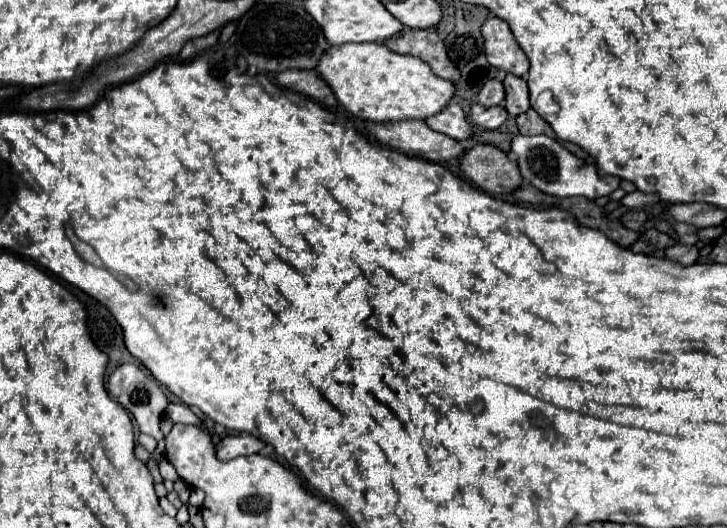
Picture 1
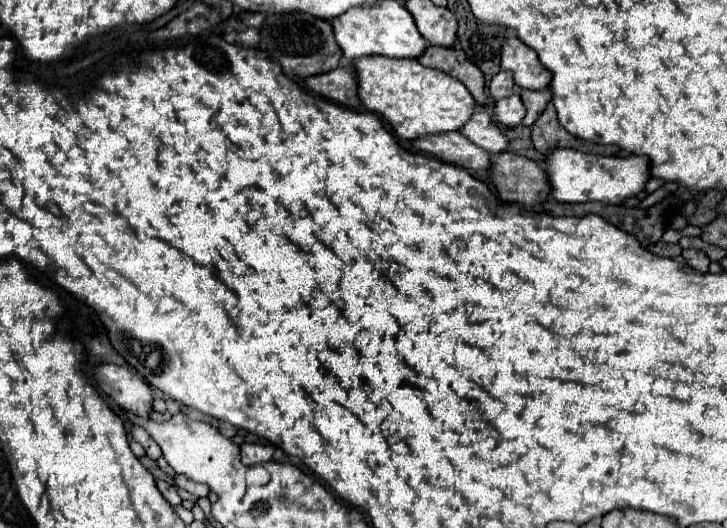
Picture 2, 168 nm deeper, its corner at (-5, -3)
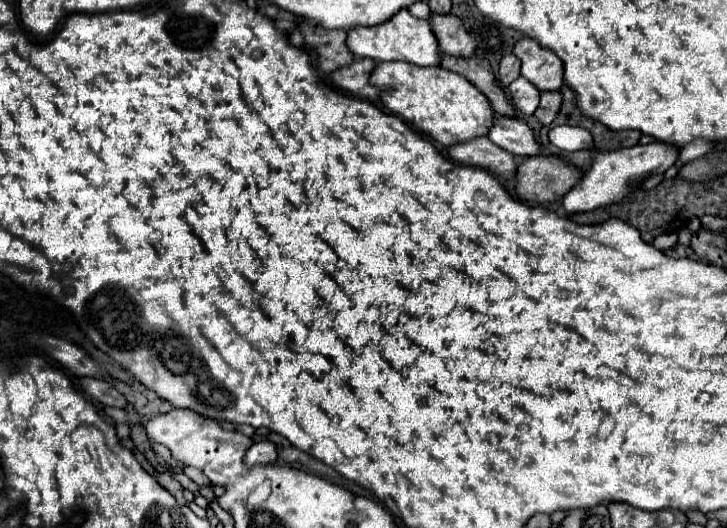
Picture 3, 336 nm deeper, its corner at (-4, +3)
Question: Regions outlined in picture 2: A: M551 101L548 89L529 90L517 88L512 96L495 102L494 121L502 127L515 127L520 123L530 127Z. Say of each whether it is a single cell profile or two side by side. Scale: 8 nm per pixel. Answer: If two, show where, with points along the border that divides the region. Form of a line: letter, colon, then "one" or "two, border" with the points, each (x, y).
A: two, border (517, 91), (525, 109), (521, 119), (522, 122)

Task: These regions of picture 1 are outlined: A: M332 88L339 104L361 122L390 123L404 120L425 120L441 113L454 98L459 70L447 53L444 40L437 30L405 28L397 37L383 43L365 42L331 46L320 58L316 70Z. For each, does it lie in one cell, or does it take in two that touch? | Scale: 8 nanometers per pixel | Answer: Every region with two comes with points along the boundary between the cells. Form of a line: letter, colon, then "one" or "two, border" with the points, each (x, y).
A: two, border (382, 44), (396, 52), (411, 54), (420, 58), (438, 76), (454, 83)

